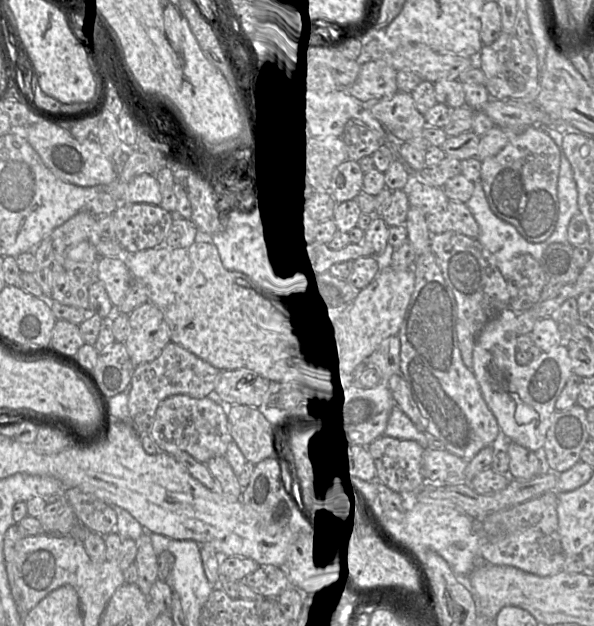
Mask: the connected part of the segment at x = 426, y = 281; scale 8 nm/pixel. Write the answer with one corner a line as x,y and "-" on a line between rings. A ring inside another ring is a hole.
433,252
417,255
412,270
415,277
414,291
397,334
400,342
401,377
407,383
421,415
427,420
425,433
442,442
448,452
469,461
482,448
494,442
499,434
499,426
482,397
472,370
463,363
455,331
456,301

